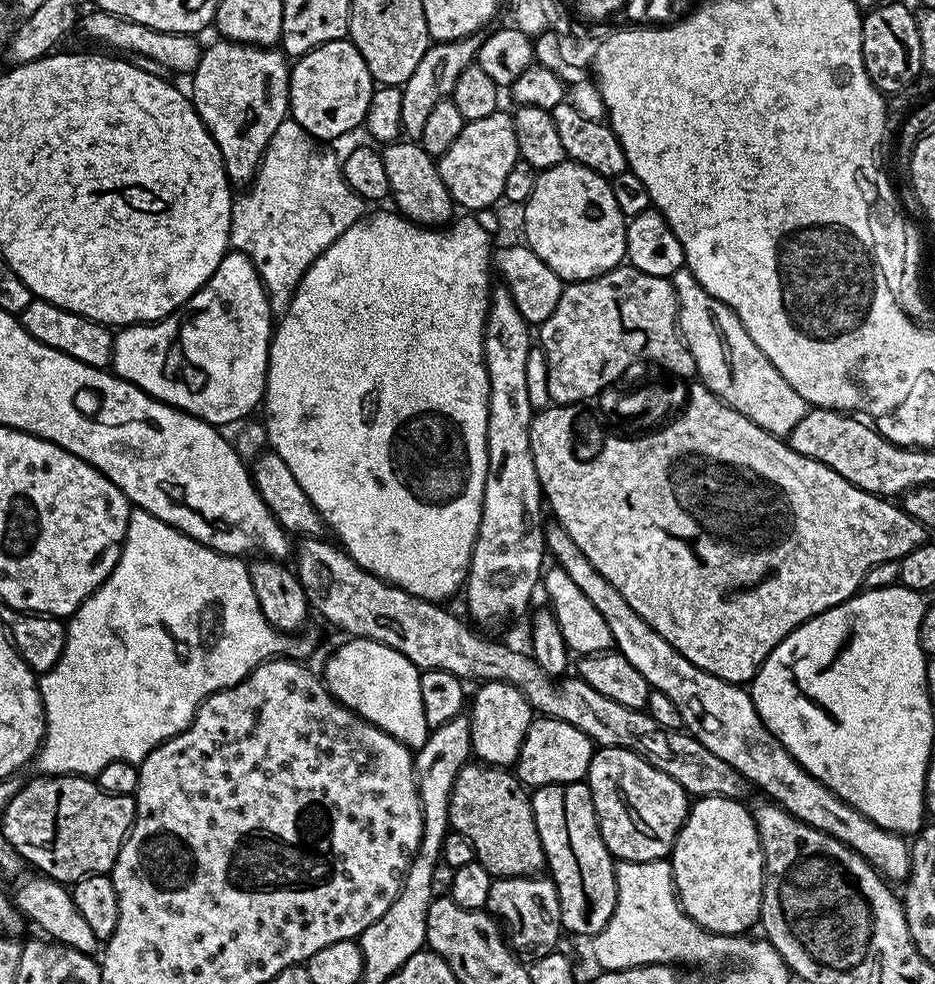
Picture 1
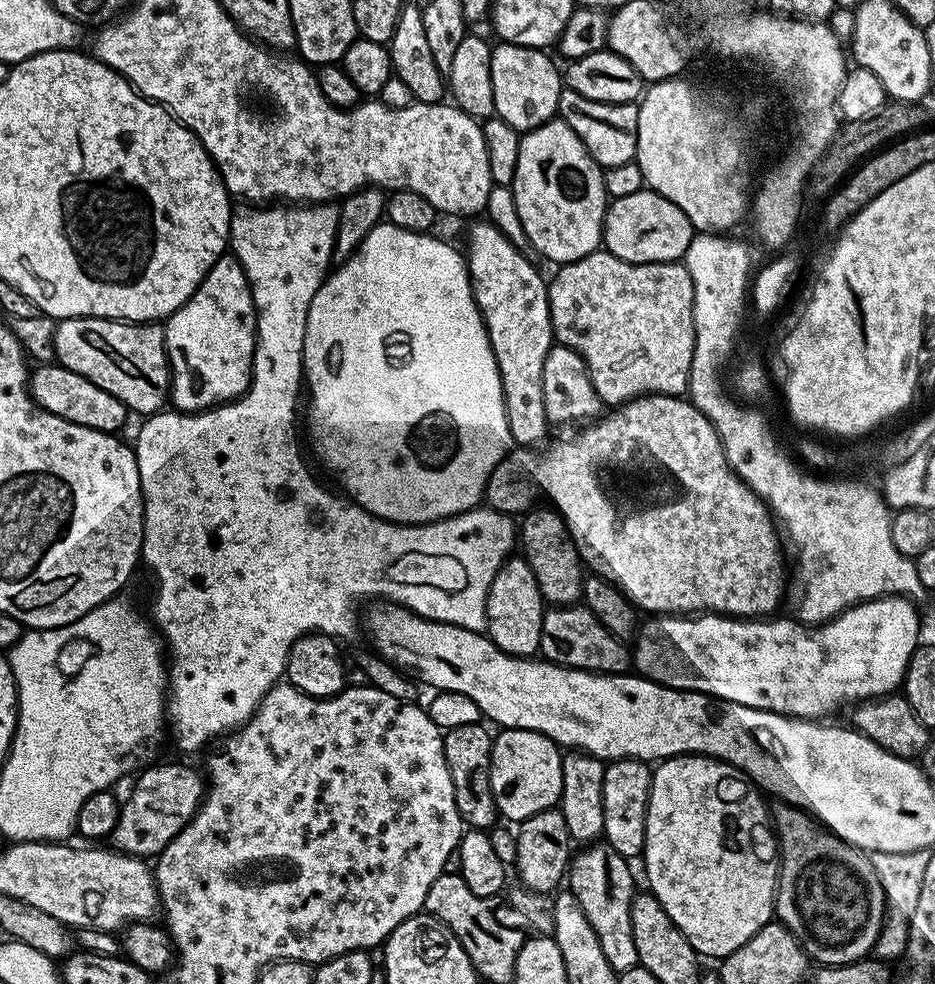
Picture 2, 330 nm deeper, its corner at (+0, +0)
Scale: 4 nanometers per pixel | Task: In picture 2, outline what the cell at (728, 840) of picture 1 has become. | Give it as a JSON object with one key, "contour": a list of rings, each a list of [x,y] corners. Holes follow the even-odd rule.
{"contour":[[[671,756],[669,760],[661,760],[652,772],[652,785],[648,791],[648,813],[646,814],[646,838],[644,839],[644,872],[648,875],[647,887],[656,896],[658,902],[665,907],[665,912],[673,919],[678,928],[689,940],[690,946],[701,957],[729,956],[738,946],[750,942],[762,926],[766,926],[773,919],[776,906],[776,882],[778,879],[778,841],[774,831],[773,821],[770,819],[770,808],[764,805],[765,797],[761,789],[757,788],[744,773],[738,771],[733,764],[724,760],[713,760],[711,756]]]}

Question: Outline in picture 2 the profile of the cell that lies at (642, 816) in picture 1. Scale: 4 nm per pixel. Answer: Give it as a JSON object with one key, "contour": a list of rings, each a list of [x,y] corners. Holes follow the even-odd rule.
{"contour":[[[614,760],[604,769],[602,806],[604,807],[603,839],[619,856],[639,857],[644,850],[646,838],[646,814],[648,791],[652,785],[652,772],[642,760]]]}

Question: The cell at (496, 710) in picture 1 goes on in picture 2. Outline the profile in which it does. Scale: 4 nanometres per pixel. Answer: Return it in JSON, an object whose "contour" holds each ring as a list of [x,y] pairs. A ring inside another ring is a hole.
{"contour":[[[523,558],[505,560],[498,574],[494,574],[494,582],[486,598],[486,614],[488,615],[486,635],[506,654],[535,657],[540,650],[542,618],[545,611],[546,601],[538,590],[534,570],[530,570],[528,561]]]}

